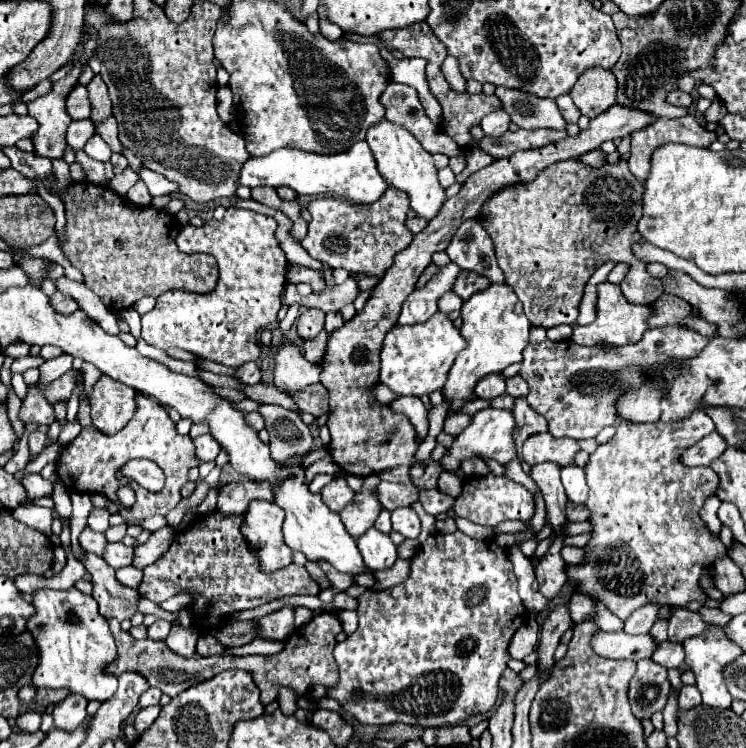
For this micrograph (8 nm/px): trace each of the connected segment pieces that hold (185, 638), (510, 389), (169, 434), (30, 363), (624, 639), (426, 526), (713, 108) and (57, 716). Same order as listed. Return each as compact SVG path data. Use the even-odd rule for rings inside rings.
M175 624L169 632L169 636L165 638L165 644L177 652L179 656L193 656L195 654L195 642L199 638L199 630L197 628L183 628L181 624Z
M515 374L511 378L507 378L507 394L511 394L513 398L517 396L527 396L529 392L529 384L525 384L525 380L521 380L521 374Z
M137 392L137 408L135 408L133 420L129 420L129 424L121 428L121 432L113 436L105 436L95 426L87 426L81 430L81 434L75 440L71 440L67 446L61 448L61 454L57 458L59 480L69 490L107 496L119 508L119 514L127 520L127 524L133 524L133 526L139 526L141 520L155 516L155 514L165 516L171 508L175 508L177 502L181 500L179 490L189 482L187 474L193 466L199 466L199 460L193 452L193 440L189 436L181 436L175 430L175 422L169 418L165 406L159 406L157 400L141 392ZM133 458L153 460L163 470L165 486L161 492L149 492L131 480L115 476L115 472L123 466L123 462L133 460ZM121 486L131 486L137 494L137 502L131 508L123 506L117 498L117 490Z
M24 356L15 359L11 365L11 375L14 373L23 373L29 368L39 368L45 360L39 356Z
M599 632L593 640L593 650L601 656L609 658L625 658L625 660L643 660L651 658L657 650L659 642L651 634L631 636L625 632Z
M419 508L419 510L415 510L415 512L417 512L419 518L421 518L421 534L419 534L419 542L423 543L427 540L427 536L436 534L436 518L434 516L429 516L423 508Z
M715 98L712 101L711 106L704 113L704 118L707 122L719 122L726 114L727 110L724 104L719 100L719 98Z
M69 694L65 700L55 704L53 710L53 728L73 732L87 716L87 700L77 694Z

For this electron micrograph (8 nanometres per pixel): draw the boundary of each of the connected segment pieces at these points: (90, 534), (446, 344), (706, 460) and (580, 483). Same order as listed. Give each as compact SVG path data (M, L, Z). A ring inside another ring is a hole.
M83 530L81 536L79 536L79 544L87 550L87 552L93 552L93 554L103 554L105 552L105 546L107 546L107 538L105 534L99 534L99 532L93 532L93 530Z
M435 312L427 322L401 326L395 324L383 340L381 348L381 374L379 382L399 396L427 396L433 390L443 388L449 368L455 362L459 350L465 348L465 340L453 326L447 314Z
M711 432L709 436L693 444L689 450L685 450L681 462L685 466L709 466L715 458L719 458L725 452L725 448L727 448L725 438L717 432Z
M569 464L561 468L561 480L567 492L567 498L575 504L583 504L587 500L587 484L585 484L585 472L583 468Z

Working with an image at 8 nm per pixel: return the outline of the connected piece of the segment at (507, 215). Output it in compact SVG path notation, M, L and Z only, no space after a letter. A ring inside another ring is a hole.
M563 160L545 168L533 182L511 184L497 190L489 200L485 200L477 220L487 230L495 244L495 254L499 268L505 274L507 284L515 290L525 306L525 314L531 326L541 326L545 330L575 324L579 316L579 302L583 298L583 288L591 274L607 260L629 262L629 274L623 280L623 294L633 304L653 304L661 294L661 280L647 274L645 264L637 260L631 246L641 240L637 232L637 220L643 214L641 208L643 182L639 182L627 168L627 162L605 164L601 168L591 168L577 160Z

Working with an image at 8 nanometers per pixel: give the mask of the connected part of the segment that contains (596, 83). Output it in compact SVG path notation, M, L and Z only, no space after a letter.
M589 68L579 76L569 96L583 116L595 118L615 104L615 92L617 80L611 70Z

